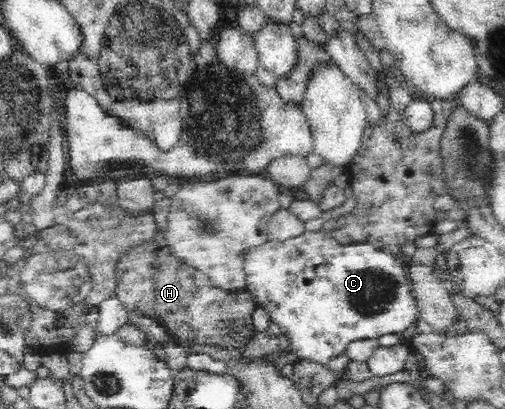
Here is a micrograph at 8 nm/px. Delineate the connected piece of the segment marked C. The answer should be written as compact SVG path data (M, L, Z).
M323 229L318 231L305 230L305 234L301 235L301 237L297 237L297 239L289 239L289 241L285 241L285 243L269 241L265 243L265 247L257 247L252 254L248 255L248 258L245 260L247 281L245 291L253 295L257 306L263 307L271 321L281 328L281 333L289 338L289 342L291 342L290 351L293 352L293 355L297 356L298 359L326 365L332 357L344 354L350 343L359 340L376 340L377 337L387 335L387 333L408 334L412 329L415 329L417 321L423 320L423 318L421 318L420 301L417 300L416 293L413 291L412 281L403 268L404 265L401 261L384 249L377 249L373 245L367 243L355 243L349 246L341 246L332 237L330 232Z

